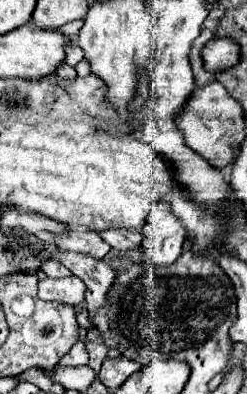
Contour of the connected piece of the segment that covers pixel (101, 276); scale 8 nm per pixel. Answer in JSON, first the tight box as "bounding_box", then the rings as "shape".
{"bounding_box":[54,251,116,321],"shape":[[[56,251],[54,255],[58,261],[62,261],[74,275],[82,277],[88,285],[86,291],[86,308],[89,314],[89,321],[92,321],[97,309],[101,307],[108,291],[116,279],[114,271],[104,263],[98,261],[90,255],[82,255],[82,253],[66,253],[66,251]]]}

